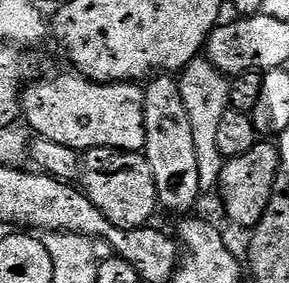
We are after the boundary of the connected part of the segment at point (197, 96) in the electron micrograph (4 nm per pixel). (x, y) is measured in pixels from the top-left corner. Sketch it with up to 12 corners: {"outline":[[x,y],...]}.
{"outline":[[206,57],[178,75],[194,128],[201,188],[226,162],[218,124],[229,111],[229,76]]}

